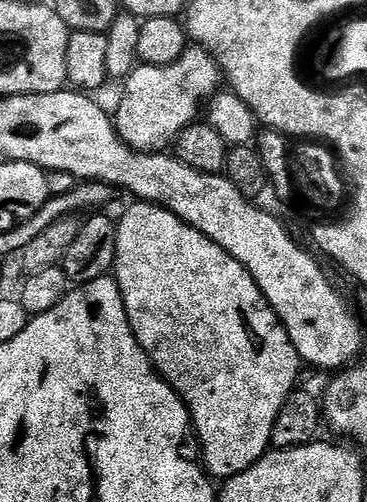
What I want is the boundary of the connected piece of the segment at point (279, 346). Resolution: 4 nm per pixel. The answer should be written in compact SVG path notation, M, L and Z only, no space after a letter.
M135 202L132 205L132 208L117 220L115 229L117 254L113 269L114 278L119 283L119 289L125 302L129 326L139 345L151 357L151 362L160 378L185 402L191 415L193 436L199 439L199 448L203 451L201 464L207 475L219 482L228 480L249 470L249 466L253 466L259 459L266 456L271 448L273 422L277 422L277 414L281 414L281 406L285 406L285 402L291 397L292 392L296 391L298 385L295 383L299 380L299 368L301 369L299 355L285 326L280 322L279 315L269 306L269 302L261 294L257 282L253 282L249 270L245 270L245 266L241 266L241 262L237 262L237 258L233 258L228 252L221 250L221 246L217 246L217 242L205 238L205 234L201 234L195 228L190 228L184 220L177 218L169 210L158 208L155 204L142 202Z

